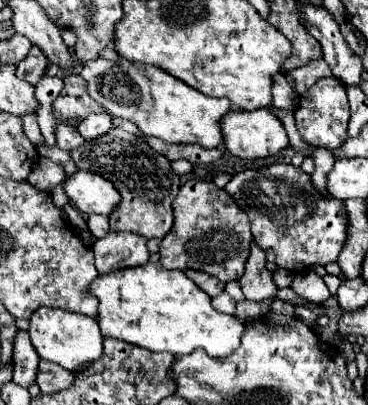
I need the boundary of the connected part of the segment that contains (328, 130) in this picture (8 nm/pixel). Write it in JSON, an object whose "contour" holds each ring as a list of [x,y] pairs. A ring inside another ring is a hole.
{"contour":[[[336,77],[320,79],[314,87],[310,87],[304,95],[298,97],[298,109],[294,111],[296,127],[302,135],[302,139],[314,147],[326,147],[330,151],[336,151],[340,143],[346,143],[346,127],[350,121],[350,109],[346,99],[346,85],[340,83]]]}

